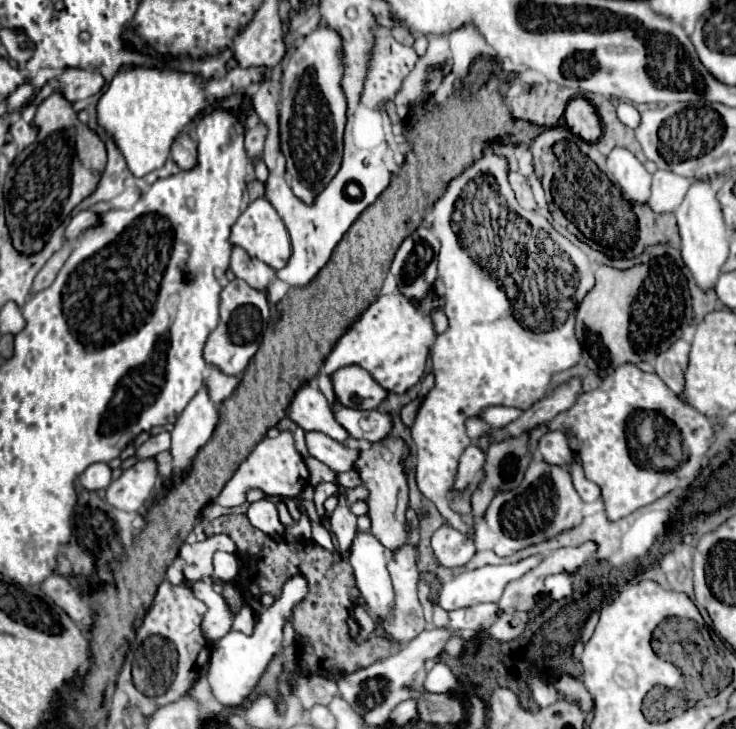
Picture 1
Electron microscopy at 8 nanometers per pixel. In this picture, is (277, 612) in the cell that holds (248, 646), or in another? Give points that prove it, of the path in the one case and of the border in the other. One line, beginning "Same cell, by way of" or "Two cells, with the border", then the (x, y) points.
Same cell, by way of (269, 635)

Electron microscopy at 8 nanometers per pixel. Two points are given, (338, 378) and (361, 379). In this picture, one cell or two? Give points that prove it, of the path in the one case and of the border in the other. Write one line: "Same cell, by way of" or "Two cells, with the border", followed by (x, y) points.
Same cell, by way of (349, 375)

